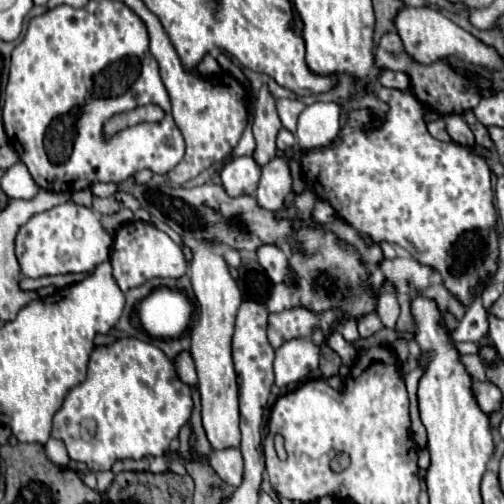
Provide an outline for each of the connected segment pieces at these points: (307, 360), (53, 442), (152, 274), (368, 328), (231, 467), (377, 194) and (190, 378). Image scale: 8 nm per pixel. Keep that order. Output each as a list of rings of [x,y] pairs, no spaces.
[[[296,338],[276,350],[274,376],[276,386],[280,388],[304,380],[316,368],[318,368],[318,346],[312,344],[312,340]]]
[[[50,438],[46,442],[46,454],[52,462],[56,462],[58,466],[68,466],[68,454],[62,452],[62,440],[56,440],[56,438]]]
[[[130,220],[114,232],[110,262],[114,268],[114,272],[112,272],[114,280],[122,292],[126,292],[128,288],[140,286],[150,278],[158,278],[158,276],[180,278],[186,274],[186,266],[188,266],[188,260],[186,260],[182,248],[168,234],[142,220]]]
[[[368,314],[368,318],[362,318],[360,324],[358,324],[358,332],[362,338],[370,338],[374,336],[376,332],[380,332],[384,328],[384,324],[380,322],[378,314]]]
[[[220,450],[220,452],[210,452],[208,464],[212,470],[228,482],[232,488],[238,488],[244,478],[244,464],[242,464],[242,454],[240,450]]]
[[[380,88],[378,96],[382,102],[386,102],[390,106],[390,110],[384,114],[384,124],[378,130],[372,132],[364,132],[364,126],[370,122],[370,110],[354,110],[346,122],[346,126],[342,128],[342,144],[340,146],[326,146],[326,148],[312,148],[304,154],[302,158],[302,168],[306,172],[306,180],[310,184],[310,188],[326,202],[330,202],[330,206],[336,210],[336,216],[342,218],[344,222],[348,222],[350,226],[354,226],[360,234],[370,236],[374,242],[392,242],[402,246],[404,250],[408,250],[420,264],[430,266],[432,270],[436,270],[442,280],[444,286],[458,298],[460,304],[470,306],[474,302],[474,292],[476,288],[484,288],[490,284],[490,278],[494,276],[496,268],[498,268],[498,230],[496,230],[496,222],[498,222],[498,214],[494,208],[494,192],[492,192],[492,182],[490,182],[490,168],[486,164],[486,160],[474,152],[474,148],[470,146],[462,146],[462,144],[454,144],[454,142],[440,142],[436,138],[430,136],[430,132],[426,130],[426,122],[424,122],[424,108],[422,104],[406,90],[392,90],[392,88]]]
[[[182,350],[174,360],[174,368],[176,368],[176,376],[190,388],[198,386],[198,376],[196,376],[196,366],[194,366],[194,358],[188,350]]]

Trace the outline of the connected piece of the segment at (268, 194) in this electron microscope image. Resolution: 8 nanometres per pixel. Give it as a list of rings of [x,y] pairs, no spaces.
[[[278,156],[262,168],[262,176],[256,188],[256,202],[270,212],[284,210],[284,200],[292,192],[292,174],[288,156]]]

